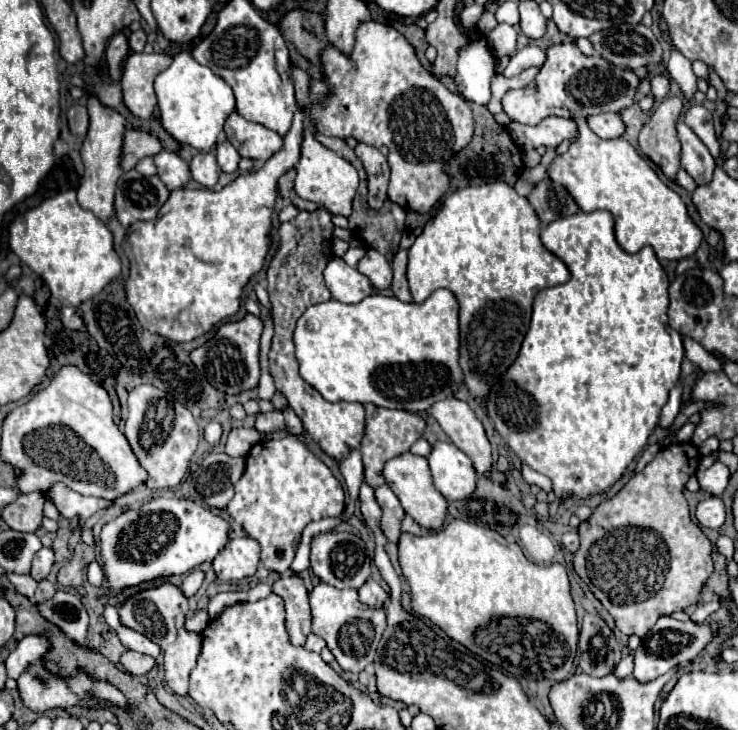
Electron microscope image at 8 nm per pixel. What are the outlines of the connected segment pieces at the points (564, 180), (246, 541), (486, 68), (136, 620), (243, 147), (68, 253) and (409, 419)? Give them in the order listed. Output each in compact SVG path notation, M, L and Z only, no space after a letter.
M585 118L574 120L579 137L565 153L553 159L547 169L549 179L563 185L581 211L609 211L615 219L615 239L623 251L637 253L643 245L651 245L659 259L679 261L691 257L701 245L703 235L689 219L681 197L657 177L625 139L601 139L589 129Z
M251 537L231 539L215 557L213 569L221 581L239 581L255 575L259 565L259 545Z
M483 37L471 39L459 49L455 75L457 91L477 105L487 105L491 99L489 85L495 75L495 63L497 59L487 47L487 41Z
M169 581L155 587L155 589L143 589L143 591L131 595L123 603L123 607L119 609L123 625L129 625L131 629L143 629L143 633L163 649L163 653L165 653L165 665L163 665L165 667L165 681L171 687L171 691L177 695L187 695L189 673L201 653L199 635L185 629L187 611L189 611L187 599L183 597L181 589Z
M231 113L225 121L225 135L241 157L253 161L267 161L283 147L283 137L259 123L243 119L239 113Z
M75 189L61 191L39 207L18 214L9 227L9 247L43 277L61 305L79 307L121 273L121 259L113 249L113 233L93 211L81 209Z
M367 403L365 405L365 435L361 439L361 455L363 455L363 465L365 465L365 481L371 485L371 487L379 487L383 485L383 477L381 477L381 469L383 465L409 451L409 447L423 435L423 429L425 429L425 421L415 415L415 413L409 413L409 411L395 411L395 409L385 409L385 407L377 407L377 405L371 405Z

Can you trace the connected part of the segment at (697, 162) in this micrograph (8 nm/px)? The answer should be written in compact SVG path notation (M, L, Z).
M683 121L677 123L677 135L681 141L681 167L695 179L697 185L707 185L713 179L713 155Z

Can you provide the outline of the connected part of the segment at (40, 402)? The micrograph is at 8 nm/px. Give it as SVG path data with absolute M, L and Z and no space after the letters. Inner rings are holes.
M73 365L63 367L51 379L47 389L37 391L31 397L31 401L27 401L21 407L15 407L7 415L3 423L1 455L9 465L17 465L23 471L23 475L17 477L17 487L21 493L31 493L31 491L43 493L45 489L49 489L49 485L61 481L81 495L103 497L113 501L147 481L145 469L137 465L137 457L133 457L133 451L125 441L125 435L113 423L113 407L107 391Z

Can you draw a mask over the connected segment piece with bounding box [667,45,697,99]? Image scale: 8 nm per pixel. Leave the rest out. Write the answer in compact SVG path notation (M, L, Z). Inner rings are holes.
M673 45L667 61L667 73L679 85L683 99L689 99L697 91L697 77L691 71L691 61L685 55L681 55Z

